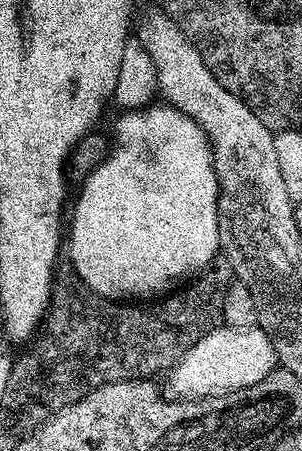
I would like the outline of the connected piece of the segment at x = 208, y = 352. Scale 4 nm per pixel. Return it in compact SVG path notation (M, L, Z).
M244 329L218 331L200 339L200 343L193 345L178 361L173 386L180 388L182 393L197 394L203 399L239 393L241 389L260 383L268 374L275 372L276 358L273 340L258 332Z

